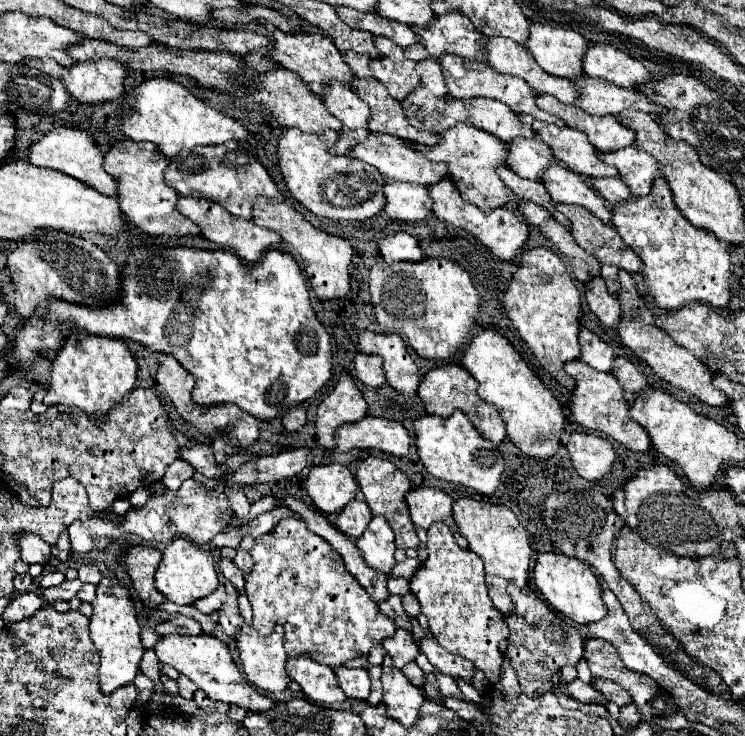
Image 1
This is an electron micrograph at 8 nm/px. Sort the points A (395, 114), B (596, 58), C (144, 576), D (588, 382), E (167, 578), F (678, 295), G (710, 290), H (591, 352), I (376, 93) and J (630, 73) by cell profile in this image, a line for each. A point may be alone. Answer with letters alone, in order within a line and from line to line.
A I
B J
C
D
E
F G
H

